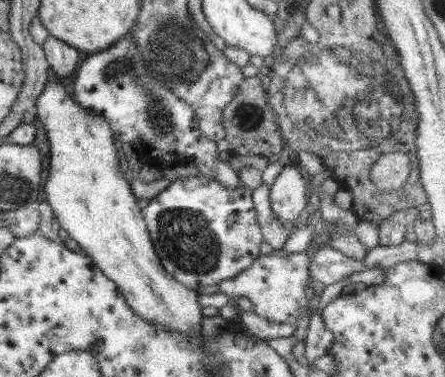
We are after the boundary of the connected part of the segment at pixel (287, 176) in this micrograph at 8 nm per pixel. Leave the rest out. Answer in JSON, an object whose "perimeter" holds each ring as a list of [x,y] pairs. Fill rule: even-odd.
{"perimeter":[[[286,165],[282,168],[280,174],[276,178],[274,184],[270,186],[270,203],[272,203],[272,211],[278,215],[278,219],[288,225],[288,227],[294,227],[294,232],[298,226],[296,226],[296,219],[298,215],[306,208],[311,208],[309,203],[309,183],[307,182],[307,176],[303,169],[296,165]]]}

